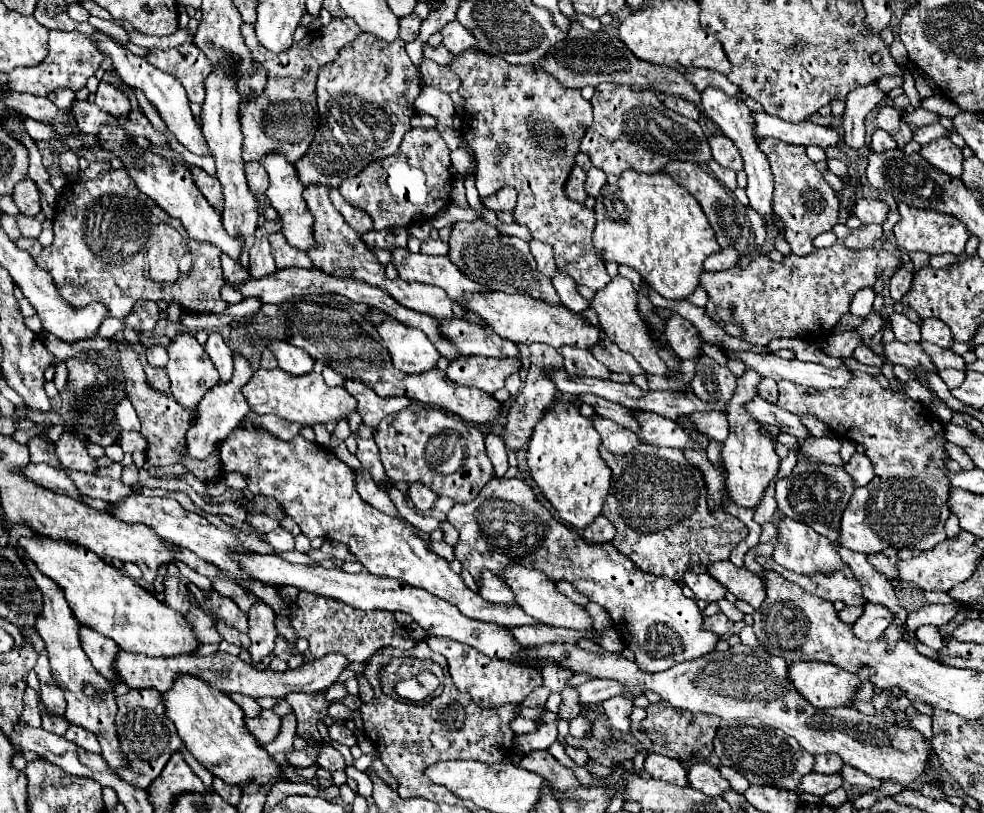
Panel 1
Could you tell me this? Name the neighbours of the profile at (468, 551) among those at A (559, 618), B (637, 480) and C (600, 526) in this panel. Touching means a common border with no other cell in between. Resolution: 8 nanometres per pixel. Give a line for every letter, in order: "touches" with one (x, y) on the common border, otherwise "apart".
A: touches (530, 569)
B: touches (638, 566)
C: touches (592, 541)

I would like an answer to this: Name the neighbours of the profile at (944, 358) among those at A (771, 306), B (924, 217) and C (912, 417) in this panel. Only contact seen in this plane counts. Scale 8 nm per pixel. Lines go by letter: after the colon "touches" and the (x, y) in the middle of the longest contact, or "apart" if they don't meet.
A: apart
B: apart
C: apart

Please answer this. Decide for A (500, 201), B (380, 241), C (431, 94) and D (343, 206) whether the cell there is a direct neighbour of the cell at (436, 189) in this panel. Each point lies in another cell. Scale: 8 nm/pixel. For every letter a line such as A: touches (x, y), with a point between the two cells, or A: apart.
A: apart
B: touches (389, 227)
C: touches (443, 139)
D: touches (357, 207)

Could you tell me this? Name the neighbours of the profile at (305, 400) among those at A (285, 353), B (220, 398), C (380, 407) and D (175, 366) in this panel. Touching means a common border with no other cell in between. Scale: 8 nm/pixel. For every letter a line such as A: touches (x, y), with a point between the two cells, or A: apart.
A: touches (293, 373)
B: touches (242, 392)
C: touches (352, 397)
D: apart

